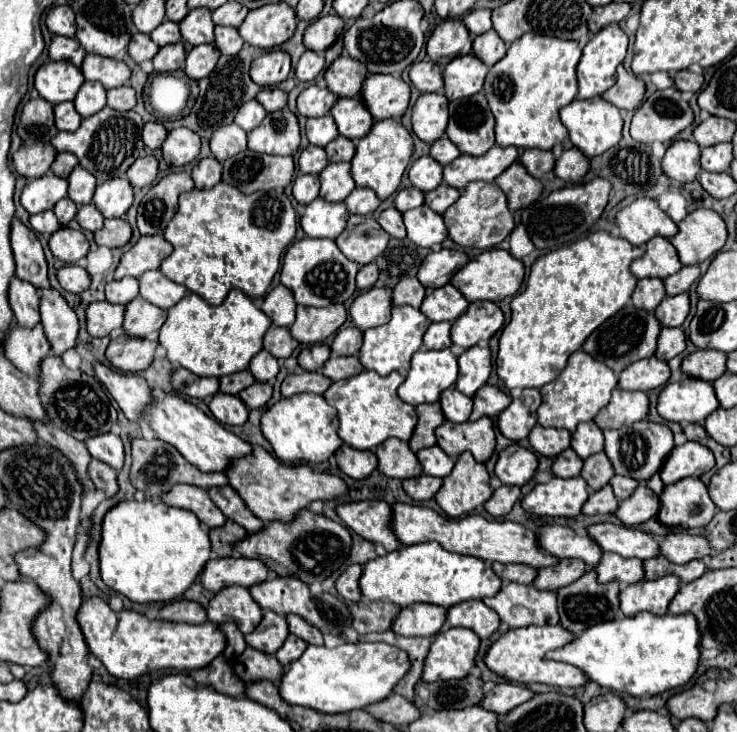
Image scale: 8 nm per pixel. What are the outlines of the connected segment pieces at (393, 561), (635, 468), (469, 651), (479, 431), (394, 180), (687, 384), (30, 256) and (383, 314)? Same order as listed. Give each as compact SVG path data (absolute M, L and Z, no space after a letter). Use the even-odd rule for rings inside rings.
M413 544L403 546L387 556L379 556L365 564L359 580L361 592L369 600L389 600L401 608L415 602L451 608L459 602L473 598L495 596L501 590L501 578L493 572L489 562L479 558L461 556L443 550L439 544Z
M641 420L631 426L621 426L617 430L605 430L605 454L609 456L615 474L629 476L637 482L649 480L655 472L659 472L671 450L673 450L673 432L665 424Z
M447 628L433 638L425 660L425 682L461 680L475 666L479 652L479 636L467 628Z
M479 418L477 422L443 422L437 430L437 446L453 460L469 450L475 460L487 462L495 450L495 430L491 418Z
M399 120L375 122L369 134L363 136L355 148L355 156L351 160L351 176L357 186L371 188L375 190L379 200L385 200L399 188L401 176L411 160L411 154L413 154L413 138Z
M685 378L667 384L659 394L657 412L665 420L679 424L703 422L713 410L719 408L719 400L709 382L697 378Z
M17 218L11 226L11 248L17 262L17 278L33 284L35 288L51 288L43 248L35 232L23 226Z
M371 288L367 292L361 292L353 300L349 308L349 316L353 324L357 324L359 330L367 330L367 328L375 328L375 326L389 322L391 308L393 304L391 304L391 296L387 294L387 290Z

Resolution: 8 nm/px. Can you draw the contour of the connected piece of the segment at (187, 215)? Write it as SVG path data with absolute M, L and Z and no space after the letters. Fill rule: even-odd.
M219 182L213 190L183 192L179 196L179 208L163 232L163 238L173 246L173 254L161 264L161 272L169 280L185 286L189 292L201 296L213 306L221 304L221 300L225 300L233 288L239 288L251 298L257 298L267 292L273 276L279 270L283 250L295 238L295 230L295 210L283 190L243 194L241 190Z

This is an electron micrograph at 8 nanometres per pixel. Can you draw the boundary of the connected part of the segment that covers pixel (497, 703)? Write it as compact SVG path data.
M503 682L497 684L493 690L489 690L481 702L481 706L485 710L491 710L499 716L509 714L513 708L525 704L527 700L531 700L535 694L527 688L527 686L519 686L519 684L511 684L511 682Z

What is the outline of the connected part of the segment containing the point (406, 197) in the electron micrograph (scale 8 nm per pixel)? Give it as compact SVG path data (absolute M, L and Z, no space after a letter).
M413 186L399 190L399 194L395 196L395 208L399 212L407 212L407 210L417 208L421 204L423 204L423 192L417 190L417 188L413 188Z

